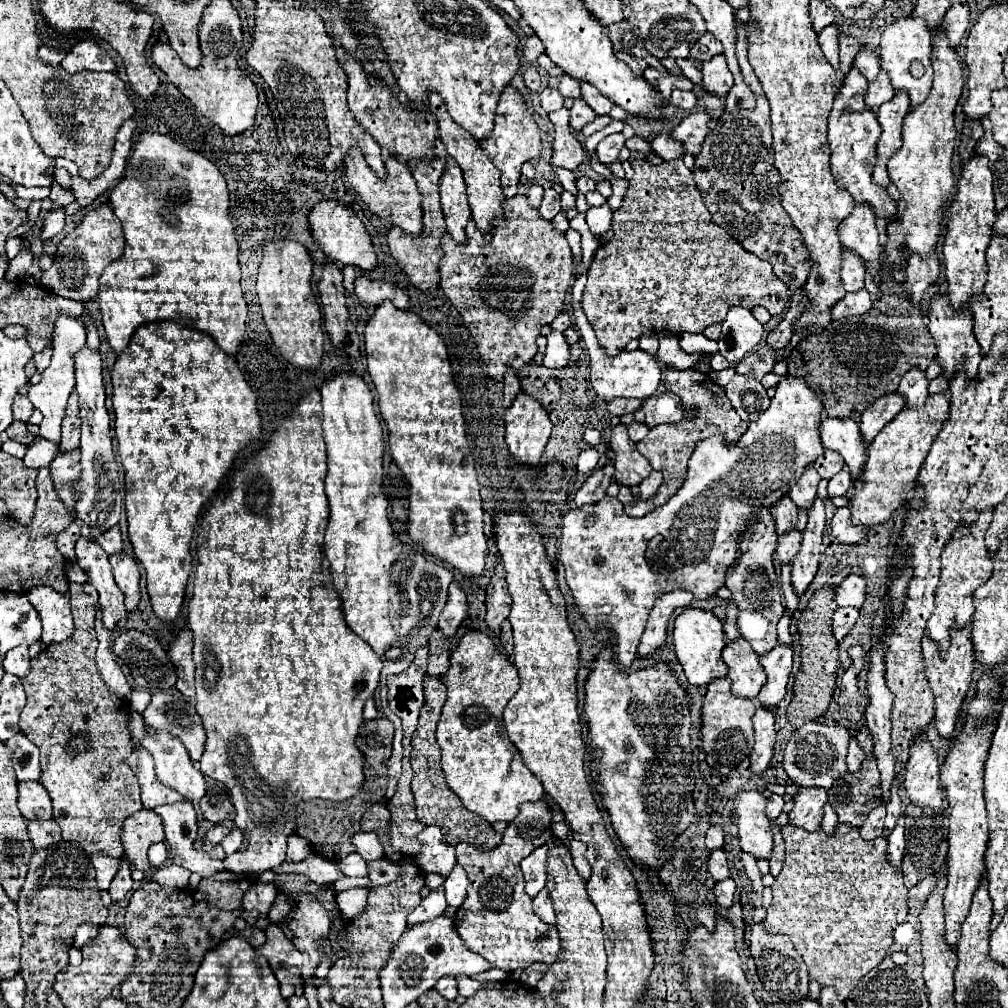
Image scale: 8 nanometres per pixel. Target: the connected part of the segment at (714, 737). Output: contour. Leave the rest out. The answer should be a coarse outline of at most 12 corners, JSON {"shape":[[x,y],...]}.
{"shape":[[716,679],[702,699],[706,763],[734,771],[754,745],[750,699]]}

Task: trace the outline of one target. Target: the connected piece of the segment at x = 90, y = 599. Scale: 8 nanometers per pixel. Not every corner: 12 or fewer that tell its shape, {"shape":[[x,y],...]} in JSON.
{"shape":[[90,583],[76,631],[32,659],[22,733],[62,839],[124,855],[142,809],[128,701],[96,667]]}

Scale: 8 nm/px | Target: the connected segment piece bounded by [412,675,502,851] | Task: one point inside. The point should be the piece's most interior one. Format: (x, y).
(436, 804)

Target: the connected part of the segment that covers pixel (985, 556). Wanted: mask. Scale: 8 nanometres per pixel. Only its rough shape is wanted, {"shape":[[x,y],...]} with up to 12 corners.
{"shape":[[992,507],[958,525],[940,561],[928,635],[944,655],[992,577],[984,533]]}

